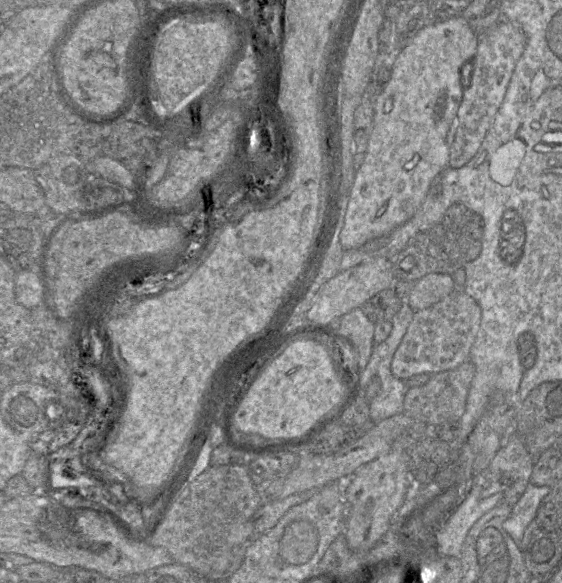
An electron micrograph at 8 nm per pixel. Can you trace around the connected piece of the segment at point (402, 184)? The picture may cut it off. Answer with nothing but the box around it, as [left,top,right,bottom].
[340,16,479,250]

